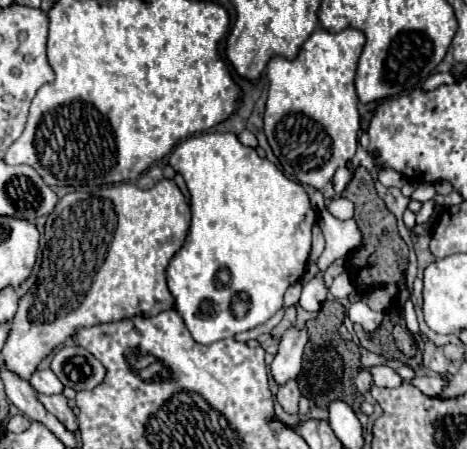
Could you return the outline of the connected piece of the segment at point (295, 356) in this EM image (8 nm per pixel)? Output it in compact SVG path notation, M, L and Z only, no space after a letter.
M287 330L283 340L279 342L279 354L275 356L271 364L271 376L277 386L283 386L285 382L297 378L301 370L301 356L303 348L307 344L307 330Z

